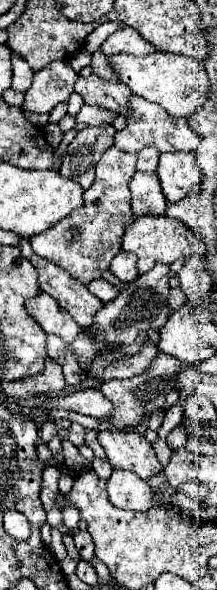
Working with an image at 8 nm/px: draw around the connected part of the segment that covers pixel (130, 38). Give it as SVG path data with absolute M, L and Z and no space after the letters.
M125 28L125 30L119 30L115 34L111 34L103 46L101 46L101 52L105 56L113 56L113 54L119 54L119 52L131 52L131 54L149 54L157 50L155 46L151 46L149 42L145 42L141 38L141 34L137 34L133 28Z

